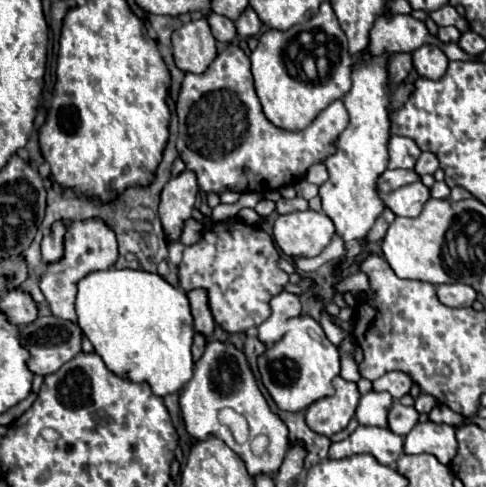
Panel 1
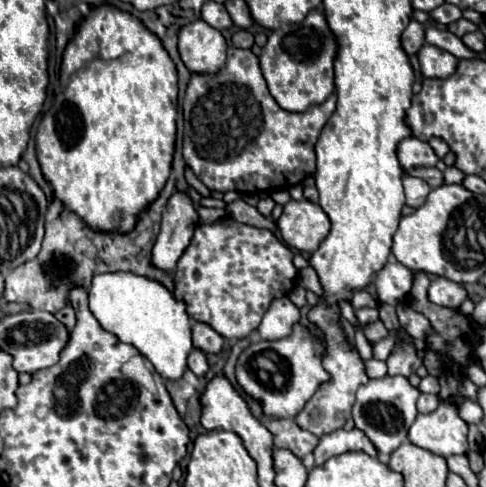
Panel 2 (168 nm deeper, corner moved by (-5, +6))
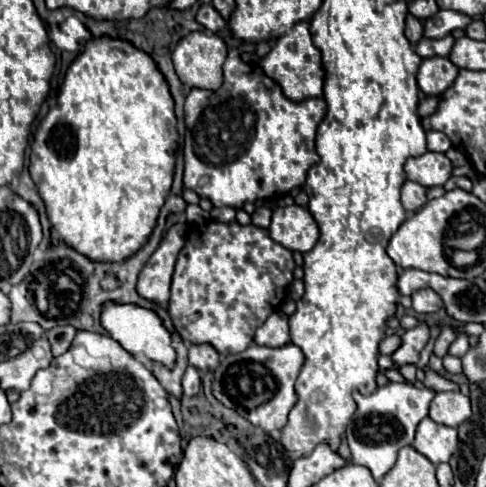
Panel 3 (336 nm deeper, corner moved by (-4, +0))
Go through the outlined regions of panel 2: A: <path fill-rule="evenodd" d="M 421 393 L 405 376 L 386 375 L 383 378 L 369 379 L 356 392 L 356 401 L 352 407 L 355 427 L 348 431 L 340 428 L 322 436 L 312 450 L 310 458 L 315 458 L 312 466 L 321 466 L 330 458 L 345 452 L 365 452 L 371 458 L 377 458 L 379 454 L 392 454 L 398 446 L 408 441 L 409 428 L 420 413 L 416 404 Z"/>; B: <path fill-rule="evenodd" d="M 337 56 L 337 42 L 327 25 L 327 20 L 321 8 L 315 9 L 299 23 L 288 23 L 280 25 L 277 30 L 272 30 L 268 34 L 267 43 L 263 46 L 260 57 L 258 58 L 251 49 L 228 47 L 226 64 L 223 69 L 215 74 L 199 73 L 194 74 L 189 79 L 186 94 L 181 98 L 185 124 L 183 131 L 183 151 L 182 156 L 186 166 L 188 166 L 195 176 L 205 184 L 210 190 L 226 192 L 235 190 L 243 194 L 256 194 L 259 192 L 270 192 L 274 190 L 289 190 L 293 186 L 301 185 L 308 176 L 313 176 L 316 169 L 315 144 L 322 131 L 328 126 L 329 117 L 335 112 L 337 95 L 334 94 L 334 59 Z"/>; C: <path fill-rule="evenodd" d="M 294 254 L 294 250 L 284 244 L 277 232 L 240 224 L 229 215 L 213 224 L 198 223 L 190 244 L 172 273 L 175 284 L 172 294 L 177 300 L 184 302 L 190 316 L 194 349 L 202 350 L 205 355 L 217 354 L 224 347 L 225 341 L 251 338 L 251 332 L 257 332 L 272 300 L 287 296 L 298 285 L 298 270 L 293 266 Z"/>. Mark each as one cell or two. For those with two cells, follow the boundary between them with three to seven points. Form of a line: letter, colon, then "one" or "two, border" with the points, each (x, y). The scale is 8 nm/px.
A: two, border (354, 428), (356, 427), (366, 437), (378, 454)
B: two, border (259, 58), (259, 66), (268, 92), (281, 107), (289, 111), (302, 111), (333, 93)
C: two, border (190, 319), (209, 324), (226, 340)

